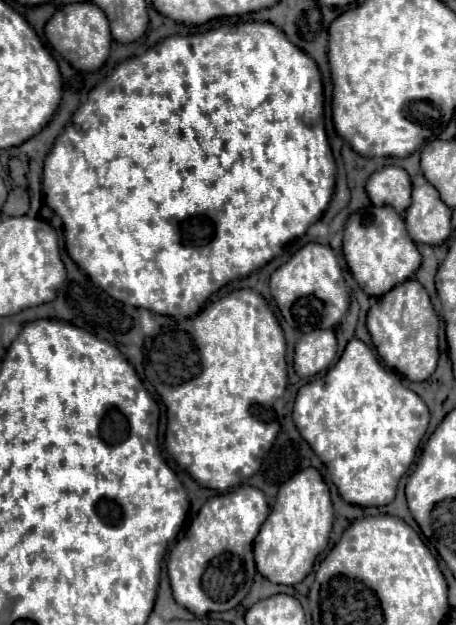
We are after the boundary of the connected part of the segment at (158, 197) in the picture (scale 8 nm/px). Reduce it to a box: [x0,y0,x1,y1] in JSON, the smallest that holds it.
[43,22,336,318]

